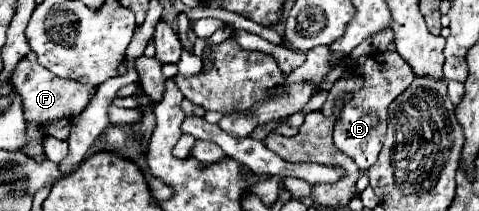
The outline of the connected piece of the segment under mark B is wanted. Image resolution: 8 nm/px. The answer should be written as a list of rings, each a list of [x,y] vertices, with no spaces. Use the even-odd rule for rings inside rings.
[[[375,52],[363,66],[353,66],[349,78],[341,78],[333,88],[343,84],[341,90],[353,92],[353,98],[343,106],[341,118],[335,124],[335,146],[351,156],[361,170],[369,168],[381,150],[381,138],[387,130],[387,106],[413,82],[415,74],[411,66],[397,52]],[[381,92],[381,94],[379,94]],[[381,104],[381,106],[379,106]]]

